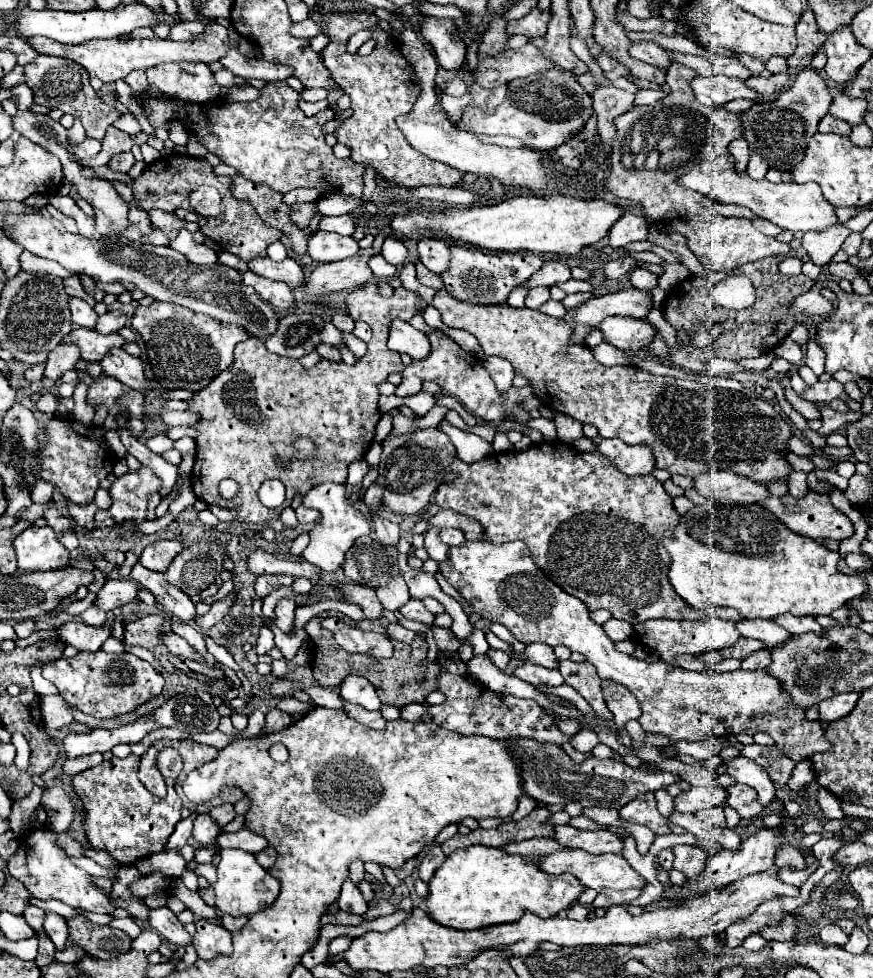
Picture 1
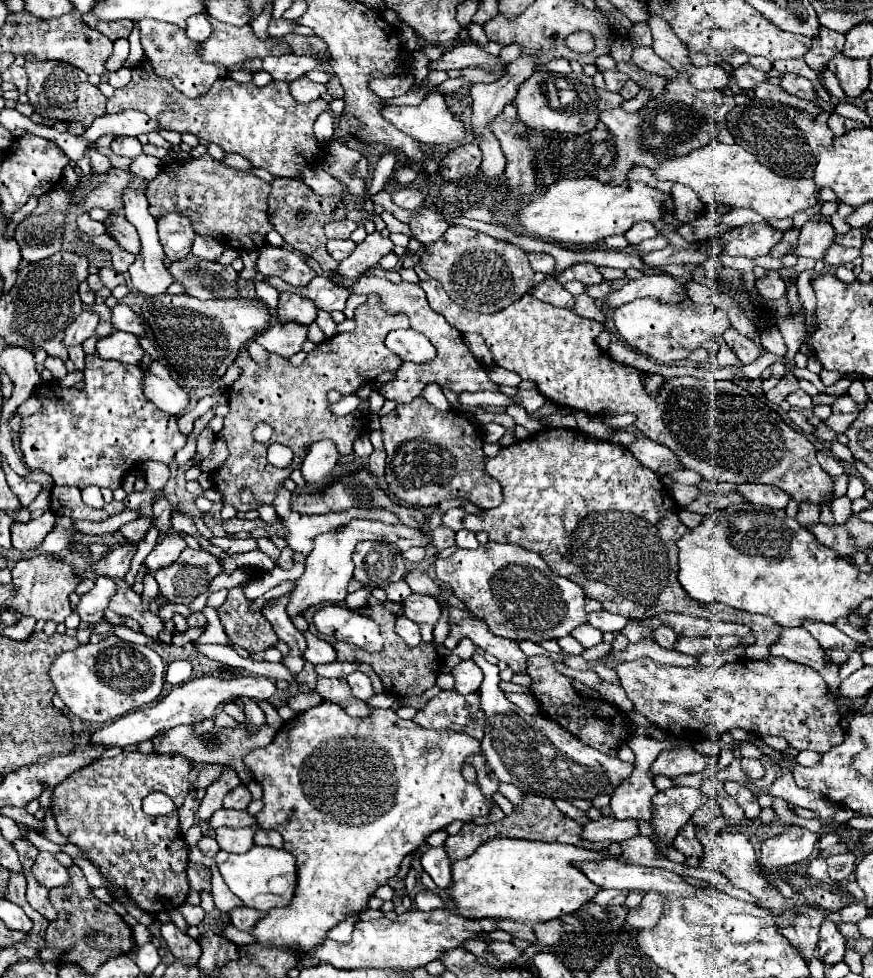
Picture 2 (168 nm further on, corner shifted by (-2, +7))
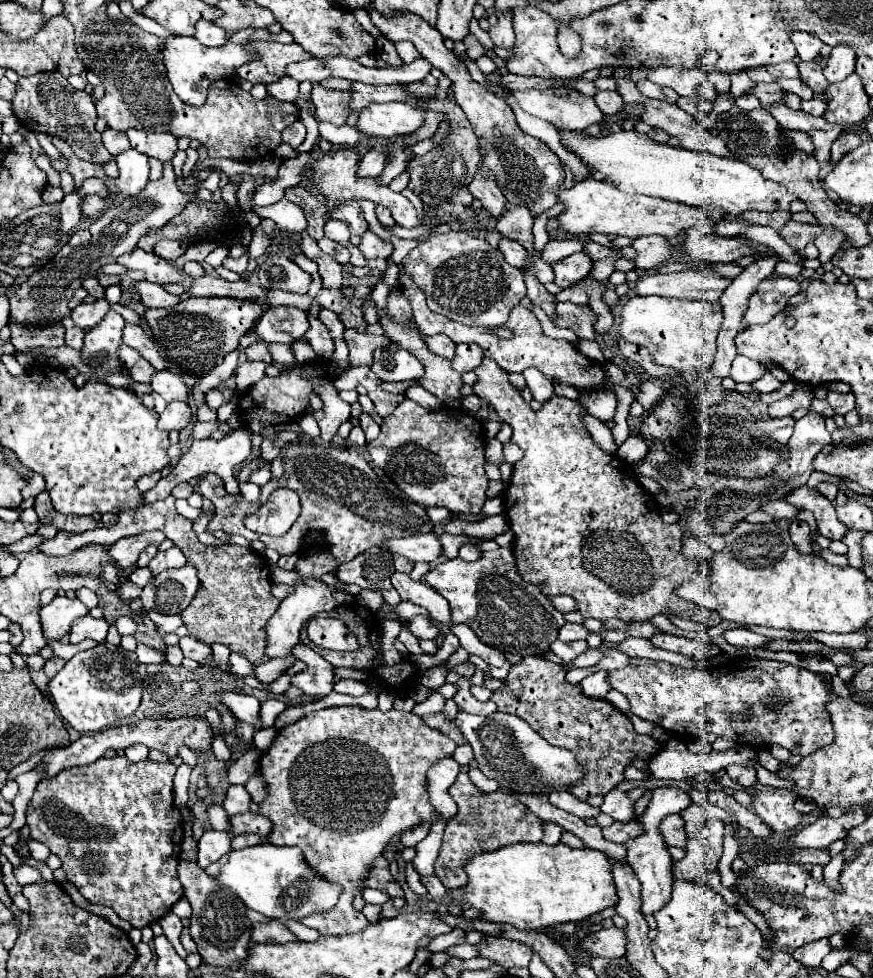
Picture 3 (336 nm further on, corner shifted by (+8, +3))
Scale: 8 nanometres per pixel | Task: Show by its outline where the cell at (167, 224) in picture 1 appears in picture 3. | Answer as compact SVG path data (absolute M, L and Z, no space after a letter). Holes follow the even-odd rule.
M160 239L156 245L154 245L154 253L160 255L162 259L168 259L168 261L176 261L178 257L184 255L186 251L186 243L176 243L172 239Z

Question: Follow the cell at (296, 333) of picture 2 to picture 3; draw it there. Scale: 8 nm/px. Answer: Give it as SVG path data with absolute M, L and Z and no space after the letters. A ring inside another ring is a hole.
M258 339L258 341L256 341L256 343L252 343L250 347L246 347L246 349L244 349L244 353L246 353L246 357L248 357L248 359L252 359L252 361L272 363L272 355L270 355L270 351L268 351L268 343L266 343L266 341L262 341L262 339Z

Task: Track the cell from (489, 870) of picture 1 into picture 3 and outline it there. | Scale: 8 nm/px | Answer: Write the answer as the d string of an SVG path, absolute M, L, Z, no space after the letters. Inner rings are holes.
M564 843L508 845L474 855L464 865L468 883L462 887L460 901L478 909L482 919L500 925L508 923L516 929L574 923L618 903L610 869L608 857L594 849L572 849Z

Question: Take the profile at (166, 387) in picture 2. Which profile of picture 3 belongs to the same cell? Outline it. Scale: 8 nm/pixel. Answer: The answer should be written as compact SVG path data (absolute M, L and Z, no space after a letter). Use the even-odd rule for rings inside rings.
M170 401L168 407L160 413L158 427L160 427L160 431L172 431L172 429L180 431L190 421L192 421L192 411L190 411L188 403L184 403L184 401Z

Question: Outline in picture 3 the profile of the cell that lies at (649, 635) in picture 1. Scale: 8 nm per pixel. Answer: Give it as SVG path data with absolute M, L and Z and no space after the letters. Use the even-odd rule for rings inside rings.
M738 627L738 629L728 629L722 633L722 637L734 645L734 647L764 647L766 645L766 637L762 635L756 635L744 627Z

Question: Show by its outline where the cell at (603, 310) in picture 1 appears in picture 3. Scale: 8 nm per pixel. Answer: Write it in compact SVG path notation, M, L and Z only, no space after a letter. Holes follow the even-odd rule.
M680 271L680 273L654 273L644 275L636 281L636 295L660 295L670 299L702 299L718 301L732 279L718 277L716 273L704 271Z

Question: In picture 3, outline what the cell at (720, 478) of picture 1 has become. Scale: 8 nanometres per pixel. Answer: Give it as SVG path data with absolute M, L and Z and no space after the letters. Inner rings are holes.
M768 501L760 509L768 513L772 519L792 519L798 513L798 509L786 501Z

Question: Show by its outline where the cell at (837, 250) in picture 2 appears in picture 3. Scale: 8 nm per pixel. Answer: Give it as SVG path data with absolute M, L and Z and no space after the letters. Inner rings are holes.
M752 226L742 234L747 239L758 241L768 245L782 259L791 263L804 263L806 257L798 255L792 248L780 237L780 235L768 226Z

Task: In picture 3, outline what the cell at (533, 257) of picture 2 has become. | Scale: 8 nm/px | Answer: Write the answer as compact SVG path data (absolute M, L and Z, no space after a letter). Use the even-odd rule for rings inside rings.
M502 237L498 247L500 247L500 251L502 251L504 259L506 259L506 261L508 261L512 267L524 267L526 257L528 257L528 251L526 251L526 249L524 249L520 243L510 241L510 239Z

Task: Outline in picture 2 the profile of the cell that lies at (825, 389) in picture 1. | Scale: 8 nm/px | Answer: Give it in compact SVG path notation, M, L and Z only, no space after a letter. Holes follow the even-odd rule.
M796 389L792 395L786 397L786 401L790 403L790 407L794 409L812 409L812 397L808 393L804 393L802 389Z

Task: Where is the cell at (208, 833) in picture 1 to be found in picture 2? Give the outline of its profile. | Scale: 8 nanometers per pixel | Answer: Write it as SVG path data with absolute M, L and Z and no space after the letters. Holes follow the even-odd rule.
M220 809L210 817L210 827L218 829L218 827L254 827L256 825L256 817L250 815L248 811L236 811L236 809Z

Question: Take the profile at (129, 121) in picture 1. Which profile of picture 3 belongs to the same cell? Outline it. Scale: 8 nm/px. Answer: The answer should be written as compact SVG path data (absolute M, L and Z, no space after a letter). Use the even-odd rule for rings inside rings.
M128 129L126 135L136 151L140 151L148 157L156 157L160 161L170 161L176 151L176 137L168 135L168 133Z

